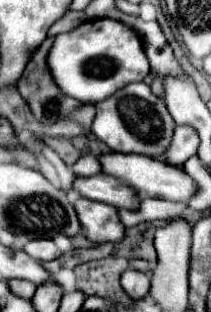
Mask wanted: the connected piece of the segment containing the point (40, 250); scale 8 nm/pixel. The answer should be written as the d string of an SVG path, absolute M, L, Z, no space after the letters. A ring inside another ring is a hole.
M38 239L38 241L28 241L26 245L24 245L24 251L30 255L30 257L34 257L34 259L38 259L38 261L52 261L52 259L56 259L56 257L60 257L60 251L58 251L58 247L48 239Z

